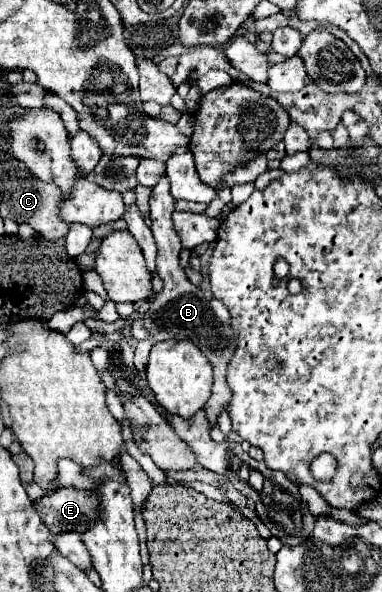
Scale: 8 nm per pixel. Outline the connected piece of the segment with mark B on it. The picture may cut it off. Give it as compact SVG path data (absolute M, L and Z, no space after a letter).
M163 175L159 179L159 183L153 187L151 193L151 231L157 243L157 273L163 279L165 287L161 293L157 293L151 301L149 301L149 311L145 313L145 327L149 333L157 333L157 331L169 331L173 335L181 335L187 337L189 341L195 343L195 347L199 347L207 359L211 361L213 367L213 391L209 401L205 403L203 411L205 417L209 421L209 429L217 427L217 417L221 415L221 411L229 411L229 401L231 401L231 389L227 387L227 363L231 361L231 355L235 353L235 331L229 325L223 325L219 319L215 319L209 301L205 299L205 295L201 293L201 289L197 285L193 285L181 263L179 263L179 253L181 253L181 243L171 219L171 213L175 211L175 199L169 193L169 179Z

